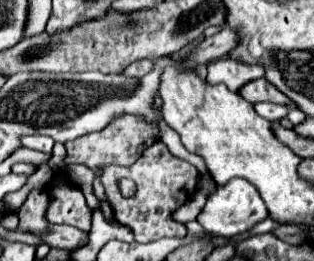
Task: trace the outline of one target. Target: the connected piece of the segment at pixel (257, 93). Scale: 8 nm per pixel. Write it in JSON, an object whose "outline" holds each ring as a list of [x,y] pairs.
{"outline":[[[264,77],[250,81],[244,85],[244,89],[240,87],[238,91],[246,101],[250,103],[260,103],[260,101],[270,101],[270,103],[280,103],[280,105],[292,105],[288,101],[288,97],[284,97],[284,93],[280,93],[272,83],[268,83]]]}

